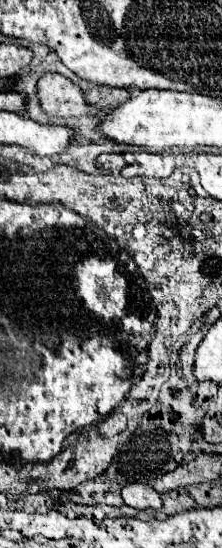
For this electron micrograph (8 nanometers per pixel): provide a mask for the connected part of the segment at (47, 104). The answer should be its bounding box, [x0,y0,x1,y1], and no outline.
[38,73,100,119]

